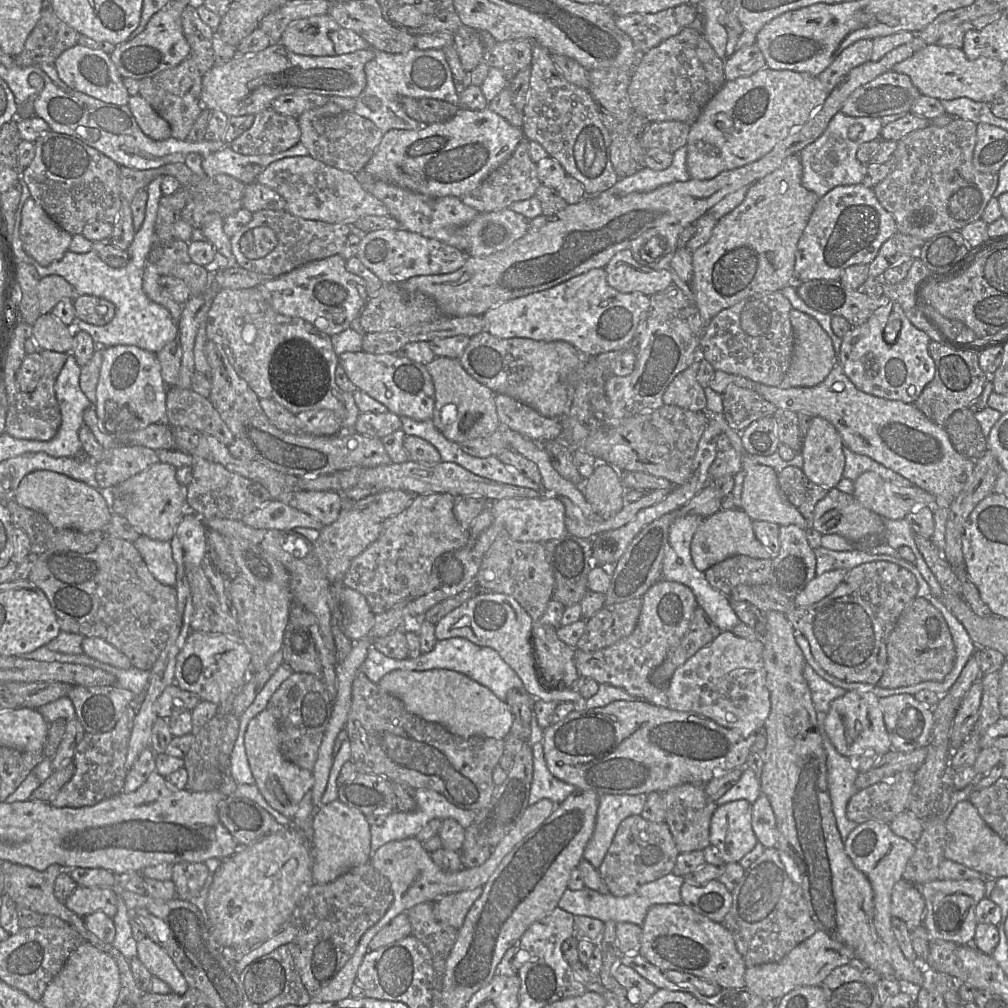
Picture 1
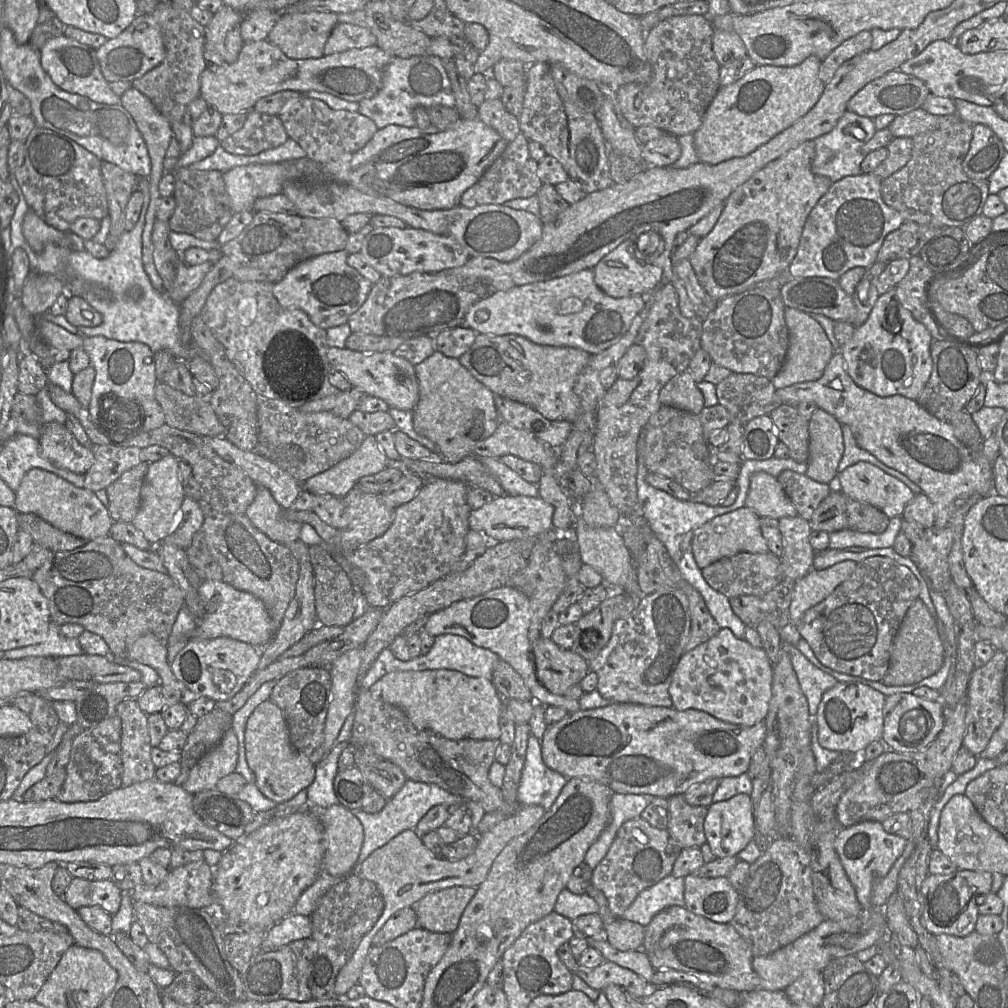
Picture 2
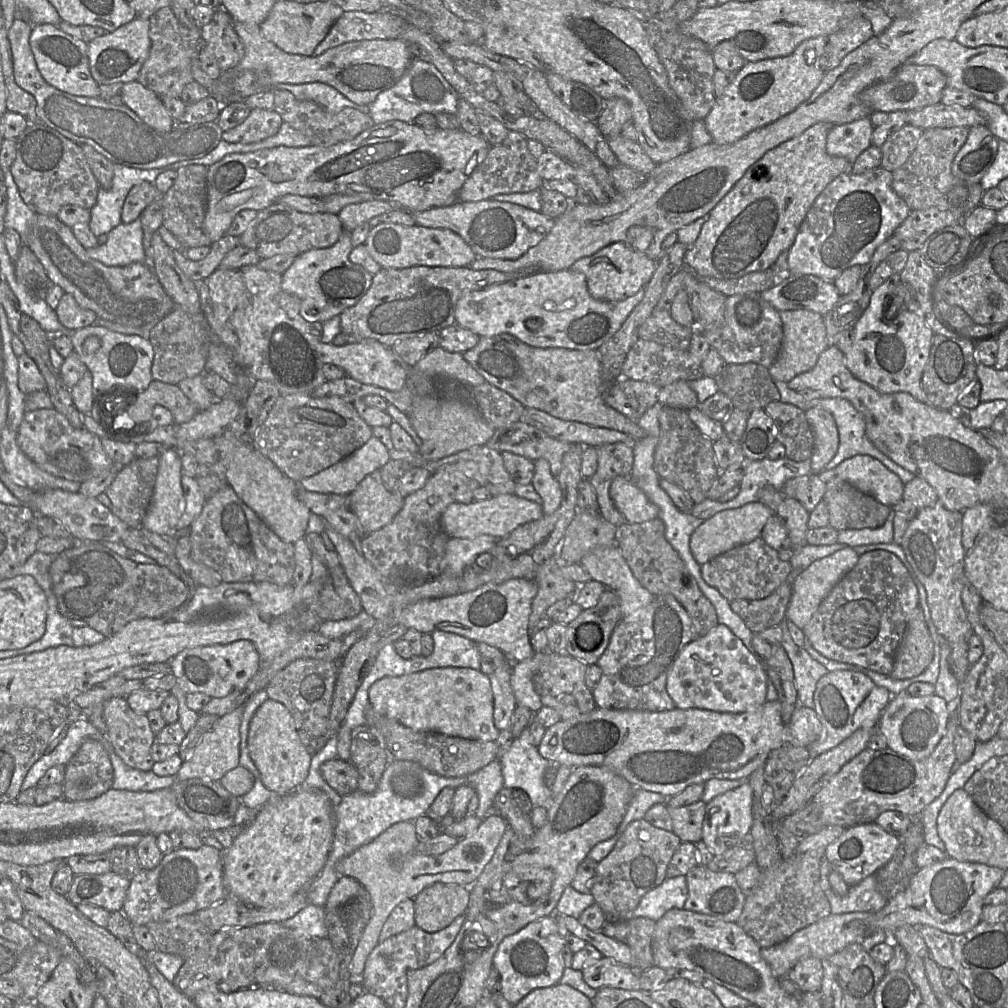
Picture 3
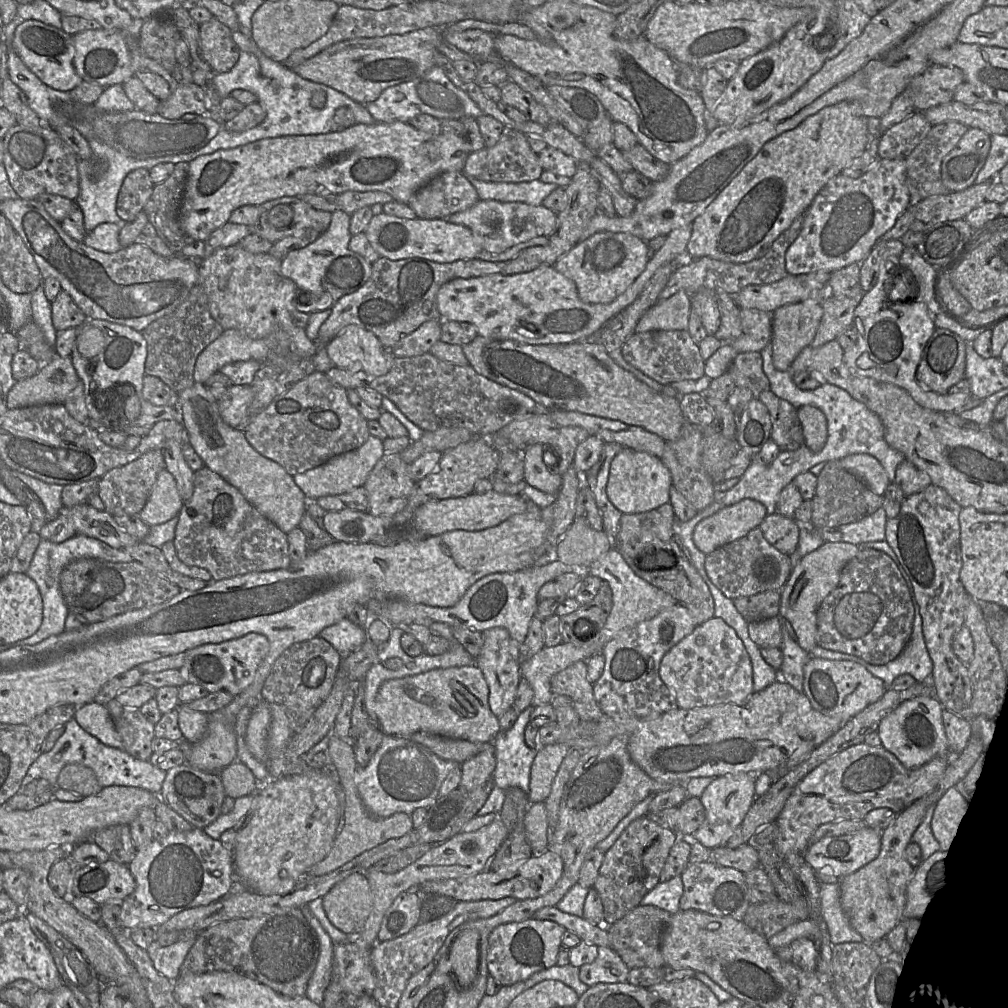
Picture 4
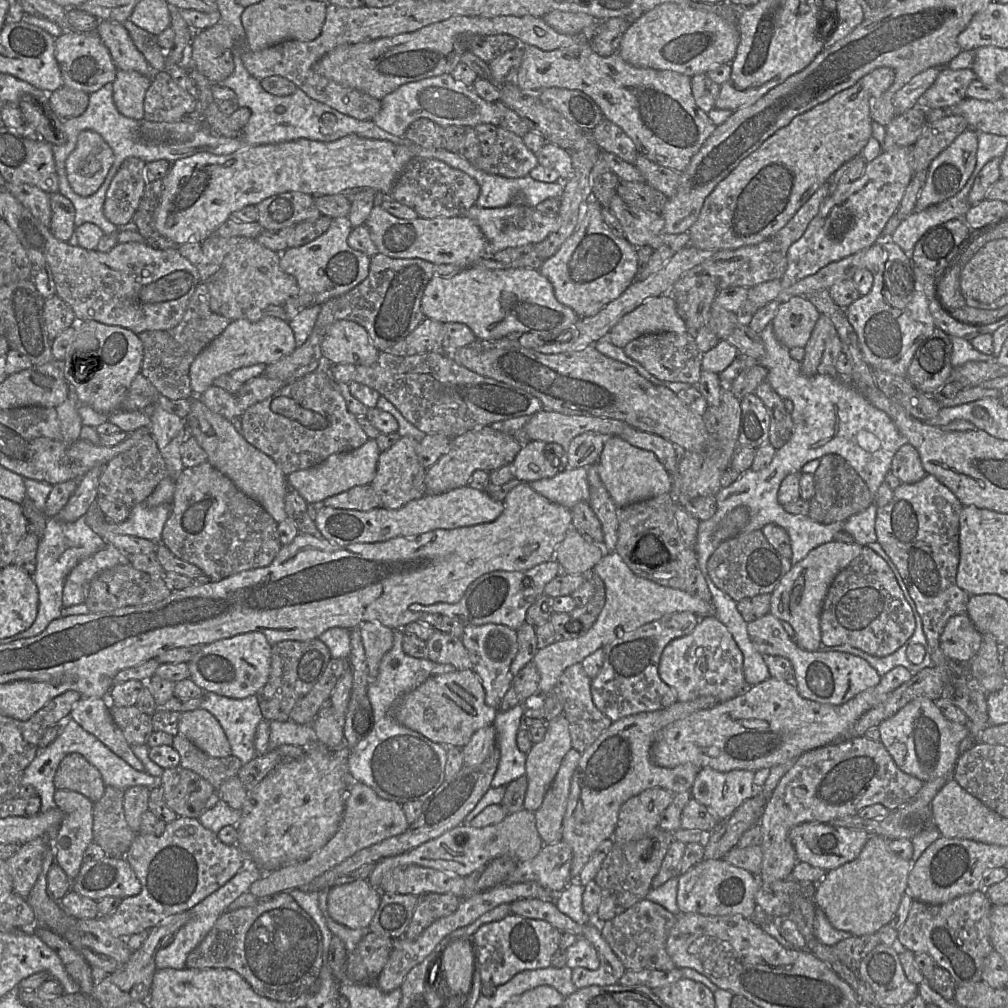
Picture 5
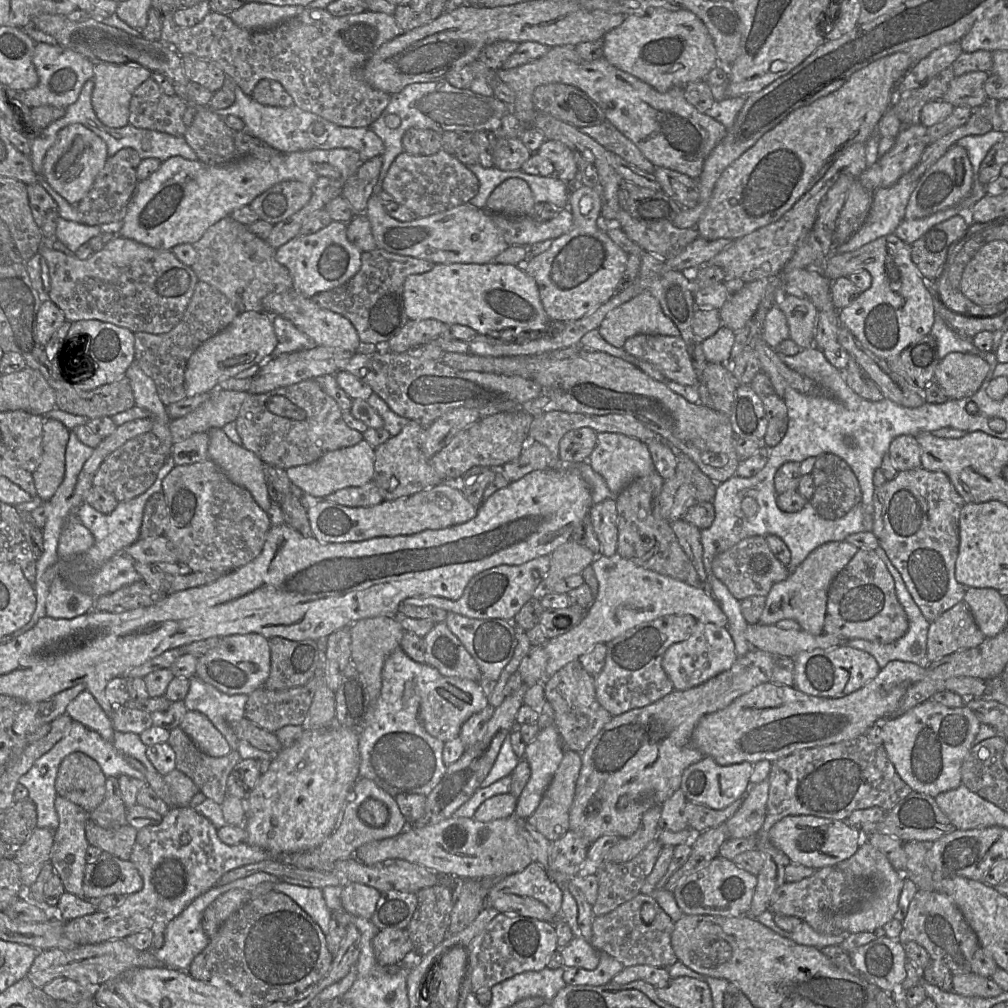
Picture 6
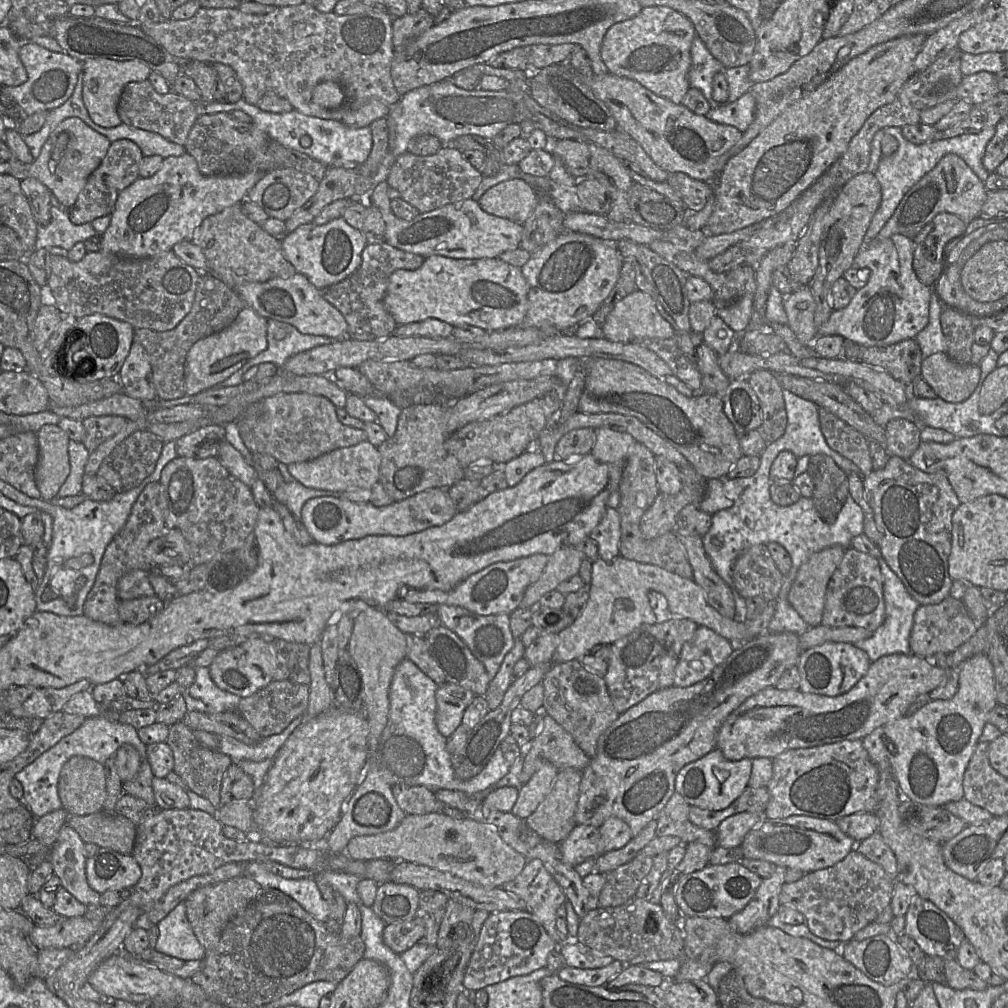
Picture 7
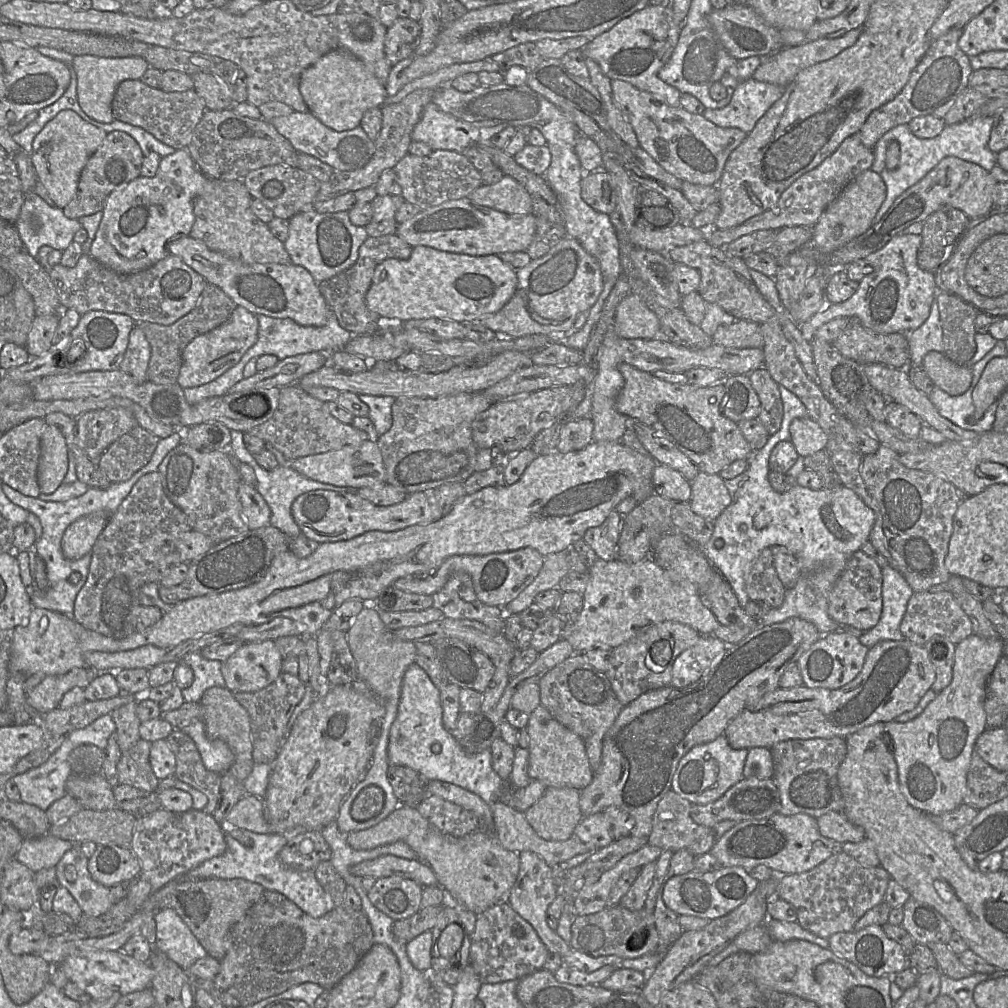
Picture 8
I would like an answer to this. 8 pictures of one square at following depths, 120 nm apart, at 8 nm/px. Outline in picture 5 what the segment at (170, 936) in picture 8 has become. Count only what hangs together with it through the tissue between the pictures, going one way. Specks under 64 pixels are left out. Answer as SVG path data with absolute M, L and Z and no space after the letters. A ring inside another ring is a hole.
M247 864L226 884L206 897L196 906L183 913L188 913L187 922L175 933L172 943L166 948L160 948L156 953L155 964L157 969L173 968L184 969L186 959L190 952L194 950L201 941L206 937L208 932L217 922L218 918L227 911L229 905L242 894L247 893L251 885L255 882L254 878L257 873L257 867Z

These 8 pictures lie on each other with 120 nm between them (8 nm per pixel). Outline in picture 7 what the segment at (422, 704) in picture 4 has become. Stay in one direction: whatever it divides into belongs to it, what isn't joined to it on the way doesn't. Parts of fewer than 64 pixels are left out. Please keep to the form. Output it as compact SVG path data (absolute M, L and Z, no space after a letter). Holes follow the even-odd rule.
M453 683L438 686L435 721L439 732L446 738L461 725L465 709L476 695L468 689Z

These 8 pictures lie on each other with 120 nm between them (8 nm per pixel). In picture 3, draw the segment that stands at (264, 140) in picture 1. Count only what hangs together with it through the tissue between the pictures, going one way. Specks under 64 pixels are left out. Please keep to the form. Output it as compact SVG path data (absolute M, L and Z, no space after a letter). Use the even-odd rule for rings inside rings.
M251 109L241 124L222 133L222 139L230 143L260 142L277 134L282 123L283 120L274 109Z

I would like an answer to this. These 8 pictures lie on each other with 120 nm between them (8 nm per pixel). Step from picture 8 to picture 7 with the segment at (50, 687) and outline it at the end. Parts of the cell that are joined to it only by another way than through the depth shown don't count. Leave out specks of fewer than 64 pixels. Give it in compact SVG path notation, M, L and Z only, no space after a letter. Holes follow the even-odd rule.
M82 679L60 689L13 687L5 692L7 710L15 717L33 717L45 720L62 711L65 704L75 694L91 690L93 686L89 680Z

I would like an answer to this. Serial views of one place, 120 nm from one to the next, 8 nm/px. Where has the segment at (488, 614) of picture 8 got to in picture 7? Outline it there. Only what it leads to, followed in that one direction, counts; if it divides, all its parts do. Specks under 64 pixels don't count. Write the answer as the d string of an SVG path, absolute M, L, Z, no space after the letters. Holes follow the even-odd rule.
M440 604L437 607L440 624L456 633L466 644L471 653L484 665L491 679L496 675L505 655L511 650L515 639L509 625L509 615L478 615L459 606Z

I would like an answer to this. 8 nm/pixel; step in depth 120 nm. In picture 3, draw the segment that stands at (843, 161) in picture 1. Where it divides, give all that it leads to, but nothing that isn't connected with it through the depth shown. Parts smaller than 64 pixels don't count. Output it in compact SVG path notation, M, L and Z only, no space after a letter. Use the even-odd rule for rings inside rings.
M870 117L831 126L826 139L826 151L831 156L843 157L853 163L872 145L873 130Z

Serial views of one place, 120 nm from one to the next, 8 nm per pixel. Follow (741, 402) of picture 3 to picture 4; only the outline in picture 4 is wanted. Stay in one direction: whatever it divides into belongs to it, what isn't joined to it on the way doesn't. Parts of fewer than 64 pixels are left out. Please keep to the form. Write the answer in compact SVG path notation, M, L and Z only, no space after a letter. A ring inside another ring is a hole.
M760 352L738 353L728 373L736 386L751 390L754 396L769 390L769 380L763 371L763 359Z

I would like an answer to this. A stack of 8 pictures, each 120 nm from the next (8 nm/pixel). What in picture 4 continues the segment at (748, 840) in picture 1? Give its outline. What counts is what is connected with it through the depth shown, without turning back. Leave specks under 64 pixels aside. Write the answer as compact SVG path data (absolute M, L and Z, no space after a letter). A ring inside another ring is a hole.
M747 773L714 778L700 796L706 817L699 829L691 836L691 840L698 841L709 849L725 846L735 830L741 825L756 798L756 776L757 774Z

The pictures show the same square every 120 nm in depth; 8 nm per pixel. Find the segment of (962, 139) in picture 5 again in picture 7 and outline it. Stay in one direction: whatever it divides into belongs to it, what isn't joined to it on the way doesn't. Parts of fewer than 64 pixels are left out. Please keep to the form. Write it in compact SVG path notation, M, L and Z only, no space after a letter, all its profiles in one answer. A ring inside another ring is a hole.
M946 154L931 171L904 194L893 215L874 240L884 240L894 234L901 234L913 240L917 233L939 213L951 213L964 221L971 221L980 216L986 197L984 182L965 161L956 154Z

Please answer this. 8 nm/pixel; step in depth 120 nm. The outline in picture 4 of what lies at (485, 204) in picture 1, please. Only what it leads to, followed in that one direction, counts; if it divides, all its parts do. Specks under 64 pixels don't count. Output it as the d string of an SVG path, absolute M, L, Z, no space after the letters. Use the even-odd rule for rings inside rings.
M504 126L494 147L484 148L468 155L463 172L467 178L487 182L520 183L538 180L543 169L539 163L538 155L531 150L527 142L527 136Z

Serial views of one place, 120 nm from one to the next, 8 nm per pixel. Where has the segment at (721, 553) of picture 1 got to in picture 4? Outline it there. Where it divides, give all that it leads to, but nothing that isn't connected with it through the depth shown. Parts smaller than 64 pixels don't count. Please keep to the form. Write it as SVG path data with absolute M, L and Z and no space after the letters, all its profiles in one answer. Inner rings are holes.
M743 499L702 520L695 528L693 539L706 555L746 536L760 526L768 515L766 507L753 499Z

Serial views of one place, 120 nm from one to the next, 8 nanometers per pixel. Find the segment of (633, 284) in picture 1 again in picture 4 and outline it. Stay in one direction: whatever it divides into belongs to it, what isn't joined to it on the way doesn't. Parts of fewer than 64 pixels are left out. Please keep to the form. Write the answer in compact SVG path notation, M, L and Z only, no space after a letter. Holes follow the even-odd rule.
M597 232L580 240L553 265L555 270L572 280L584 303L611 303L636 280L649 261L647 242L630 233Z

